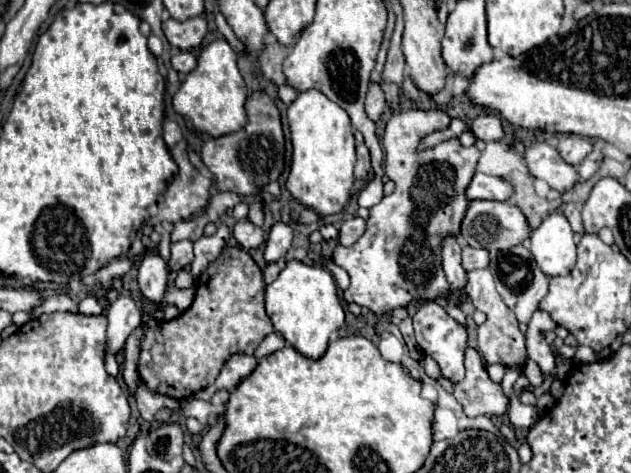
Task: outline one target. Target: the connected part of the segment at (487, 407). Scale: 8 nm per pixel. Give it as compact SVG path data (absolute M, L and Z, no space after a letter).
M466 348L466 376L454 382L454 398L464 408L466 416L502 416L508 410L508 398L502 386L492 382L480 354L474 348Z

